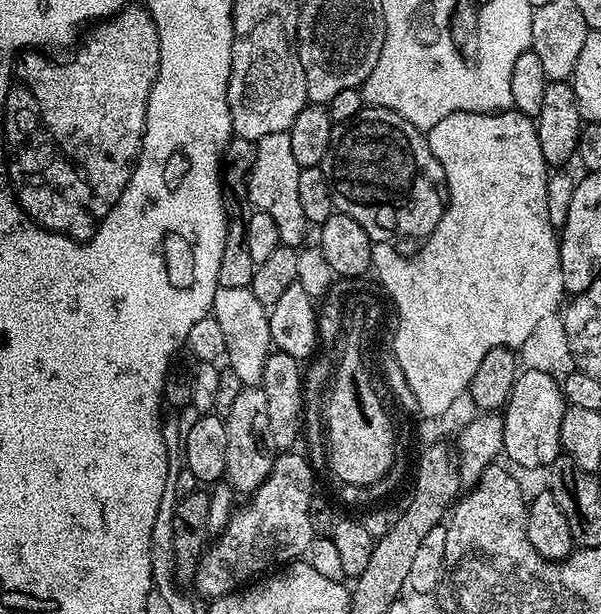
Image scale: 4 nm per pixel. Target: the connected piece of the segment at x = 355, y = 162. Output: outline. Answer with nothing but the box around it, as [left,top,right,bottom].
[321,107,447,243]

